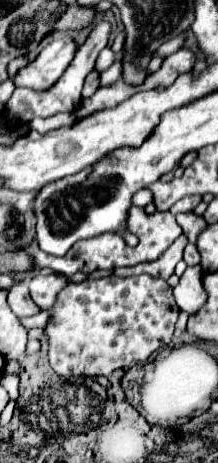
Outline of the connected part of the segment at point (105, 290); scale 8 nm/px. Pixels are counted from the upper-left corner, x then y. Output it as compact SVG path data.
M150 274L130 278L106 276L100 280L84 280L78 284L72 282L58 294L58 300L52 306L52 320L46 326L50 342L50 366L60 376L110 376L114 370L130 366L132 362L144 362L154 350L168 346L174 336L178 314L180 310L174 302L168 282Z

